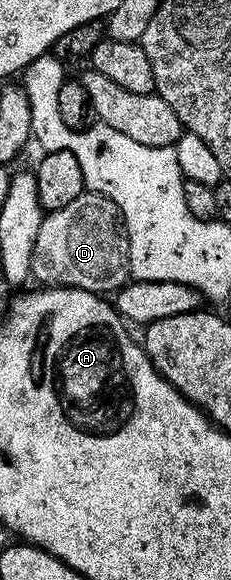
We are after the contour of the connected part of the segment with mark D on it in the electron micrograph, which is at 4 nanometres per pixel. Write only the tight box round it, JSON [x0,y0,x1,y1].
[32,191,130,294]

